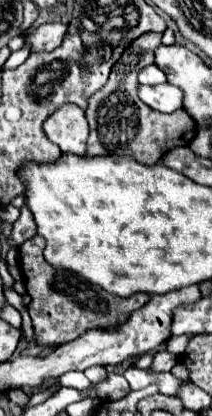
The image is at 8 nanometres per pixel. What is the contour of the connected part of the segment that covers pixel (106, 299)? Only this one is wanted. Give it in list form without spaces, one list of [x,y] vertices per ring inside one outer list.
[[[35,236],[19,246],[21,254],[21,270],[25,274],[25,286],[31,296],[29,304],[29,316],[33,320],[33,328],[37,334],[37,342],[43,346],[57,346],[73,340],[75,336],[81,336],[87,328],[113,328],[125,322],[125,318],[141,308],[149,294],[137,292],[129,298],[113,296],[99,286],[89,284],[81,276],[69,272],[69,270],[57,270],[51,264],[45,262],[43,249],[45,240],[41,236]]]

